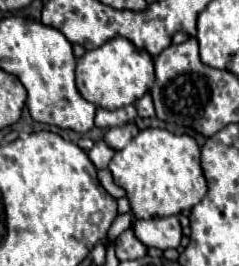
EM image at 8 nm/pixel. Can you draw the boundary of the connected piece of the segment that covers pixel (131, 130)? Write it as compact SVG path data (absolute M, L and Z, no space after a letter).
M128 123L128 125L122 125L122 127L114 127L114 129L108 129L106 135L104 135L104 141L110 149L114 151L120 151L122 147L126 147L126 143L136 135L136 127L134 123Z

